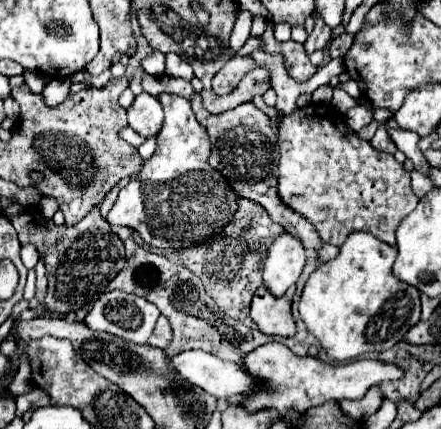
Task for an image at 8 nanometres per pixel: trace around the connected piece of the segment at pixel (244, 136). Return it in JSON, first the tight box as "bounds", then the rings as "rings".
{"bounds":[141,73,321,251],"rings":[[[145,73],[141,79],[141,85],[143,85],[143,91],[153,97],[167,91],[167,93],[181,95],[181,97],[189,99],[197,121],[209,133],[209,141],[211,141],[209,163],[213,165],[213,169],[219,169],[219,173],[223,173],[223,177],[227,177],[229,185],[235,189],[235,193],[239,193],[239,197],[245,197],[245,199],[251,199],[251,201],[263,205],[269,211],[271,219],[277,221],[279,225],[283,225],[285,231],[289,231],[291,235],[301,239],[301,243],[309,251],[317,251],[321,247],[321,237],[315,231],[315,227],[311,225],[311,221],[307,221],[303,215],[295,213],[293,209],[287,209],[287,205],[283,205],[283,201],[279,201],[279,193],[277,193],[277,165],[279,165],[277,133],[271,129],[271,119],[263,111],[259,111],[253,103],[243,103],[243,105],[229,109],[225,113],[211,115],[201,105],[201,95],[189,87],[189,81],[175,79],[169,75],[157,77],[157,75]]]}

